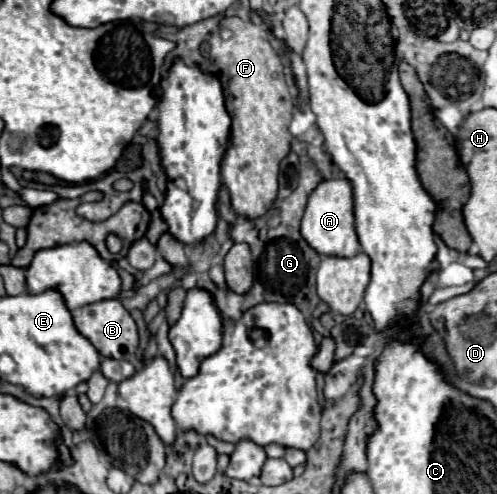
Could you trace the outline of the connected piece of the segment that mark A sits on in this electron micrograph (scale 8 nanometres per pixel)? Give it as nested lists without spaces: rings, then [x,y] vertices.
[[[345,177],[325,179],[309,195],[305,215],[301,221],[301,235],[321,255],[353,257],[361,249],[353,221],[355,219],[353,219],[353,187],[351,187],[351,181]]]

